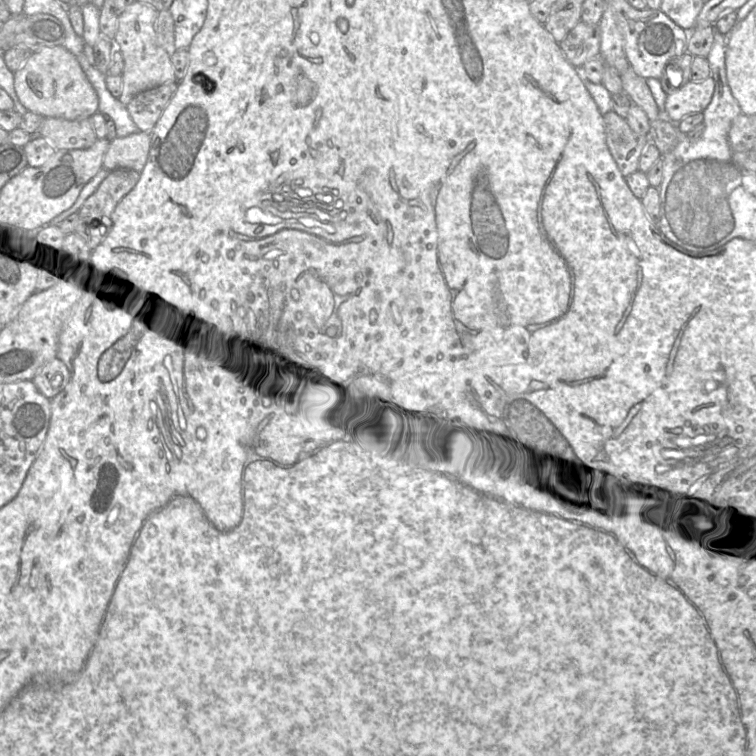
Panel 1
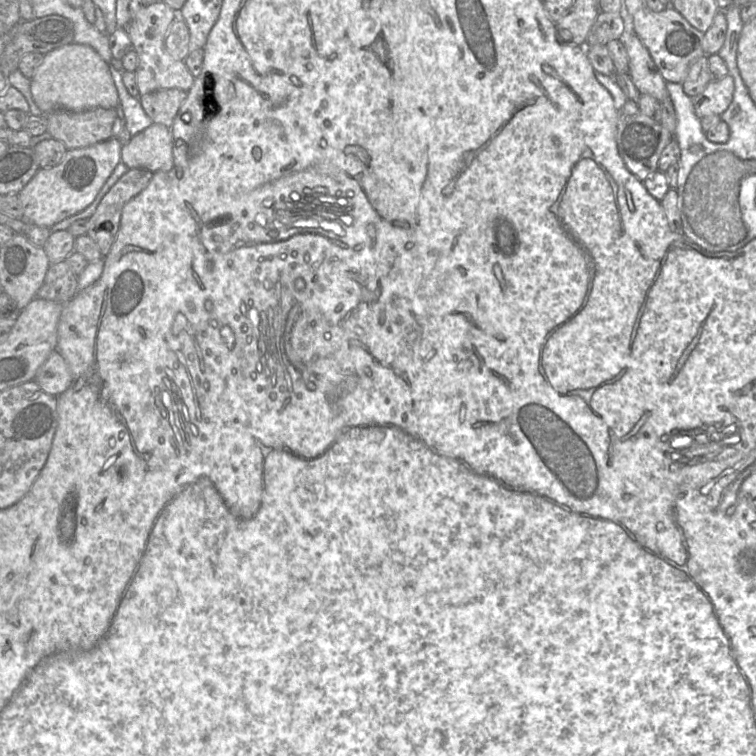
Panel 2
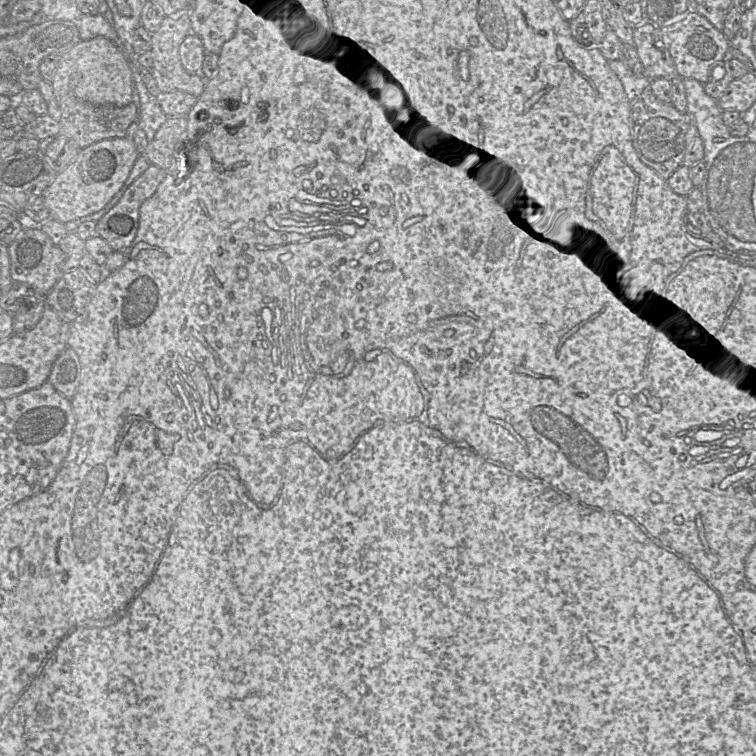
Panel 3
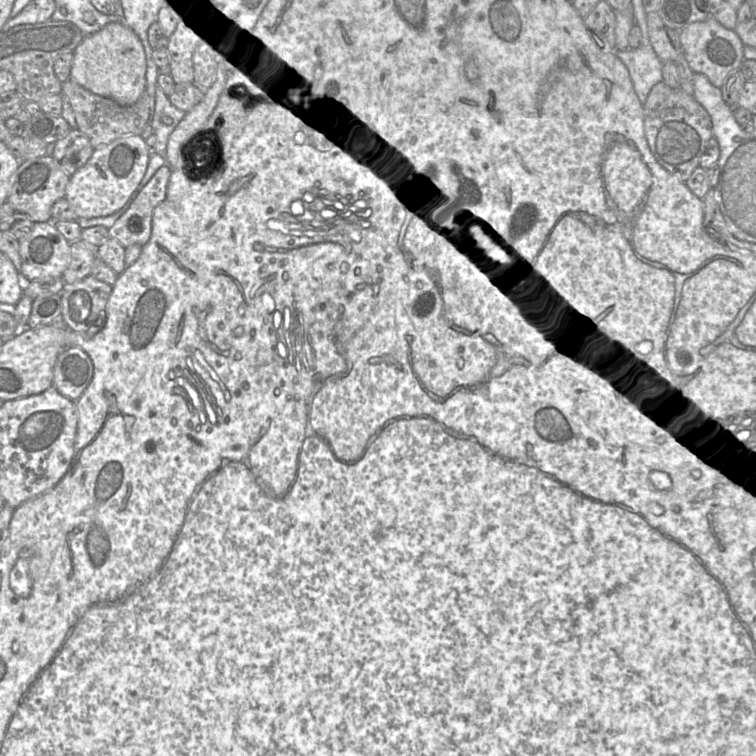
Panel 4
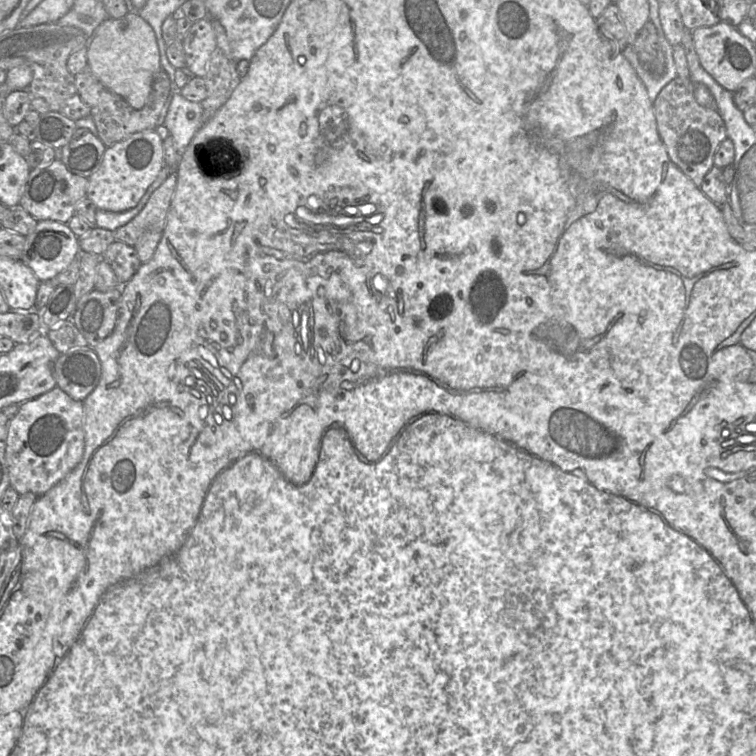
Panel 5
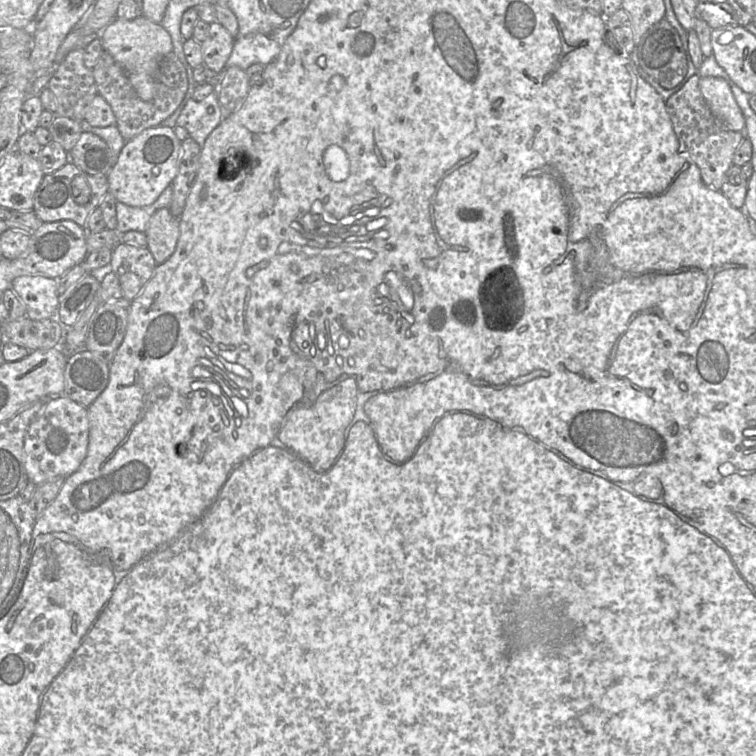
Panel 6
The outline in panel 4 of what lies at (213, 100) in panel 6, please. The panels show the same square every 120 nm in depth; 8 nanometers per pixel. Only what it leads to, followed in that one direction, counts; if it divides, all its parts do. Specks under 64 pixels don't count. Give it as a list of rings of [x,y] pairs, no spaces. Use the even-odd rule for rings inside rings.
[[[159,86],[155,89],[155,105],[150,125],[156,136],[156,145],[153,152],[165,155],[170,134],[187,112],[175,107]]]

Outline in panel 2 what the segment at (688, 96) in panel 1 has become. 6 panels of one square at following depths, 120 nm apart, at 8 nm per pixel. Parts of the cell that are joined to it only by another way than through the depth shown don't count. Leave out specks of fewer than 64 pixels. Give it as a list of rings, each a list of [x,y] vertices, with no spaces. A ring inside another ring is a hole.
[[[730,75],[714,78],[701,94],[692,97],[695,114],[699,118],[721,115],[731,105],[734,89],[734,80]]]

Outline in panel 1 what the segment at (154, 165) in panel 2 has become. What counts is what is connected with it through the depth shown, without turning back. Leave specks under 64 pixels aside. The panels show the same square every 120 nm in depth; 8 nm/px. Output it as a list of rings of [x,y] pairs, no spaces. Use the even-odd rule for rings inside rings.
[[[137,132],[125,138],[110,141],[103,159],[103,169],[128,169],[141,172],[148,159],[151,145],[149,132]]]

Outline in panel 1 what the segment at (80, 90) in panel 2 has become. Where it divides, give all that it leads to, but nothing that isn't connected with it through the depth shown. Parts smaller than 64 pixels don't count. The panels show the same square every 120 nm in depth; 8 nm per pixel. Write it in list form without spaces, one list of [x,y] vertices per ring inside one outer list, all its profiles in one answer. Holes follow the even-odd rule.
[[[63,46],[41,48],[32,52],[14,72],[14,89],[26,110],[43,118],[79,120],[98,111],[98,95],[84,73],[79,58]]]

